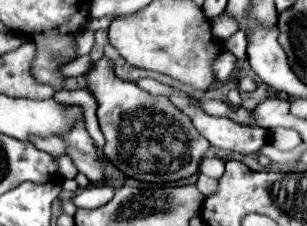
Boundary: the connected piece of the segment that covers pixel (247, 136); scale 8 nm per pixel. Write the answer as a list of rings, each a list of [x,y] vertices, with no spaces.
[[[186,93],[172,95],[170,101],[192,119],[200,135],[204,135],[214,147],[246,155],[258,153],[268,143],[267,129],[245,126],[226,117],[206,115],[206,111],[192,103]]]

